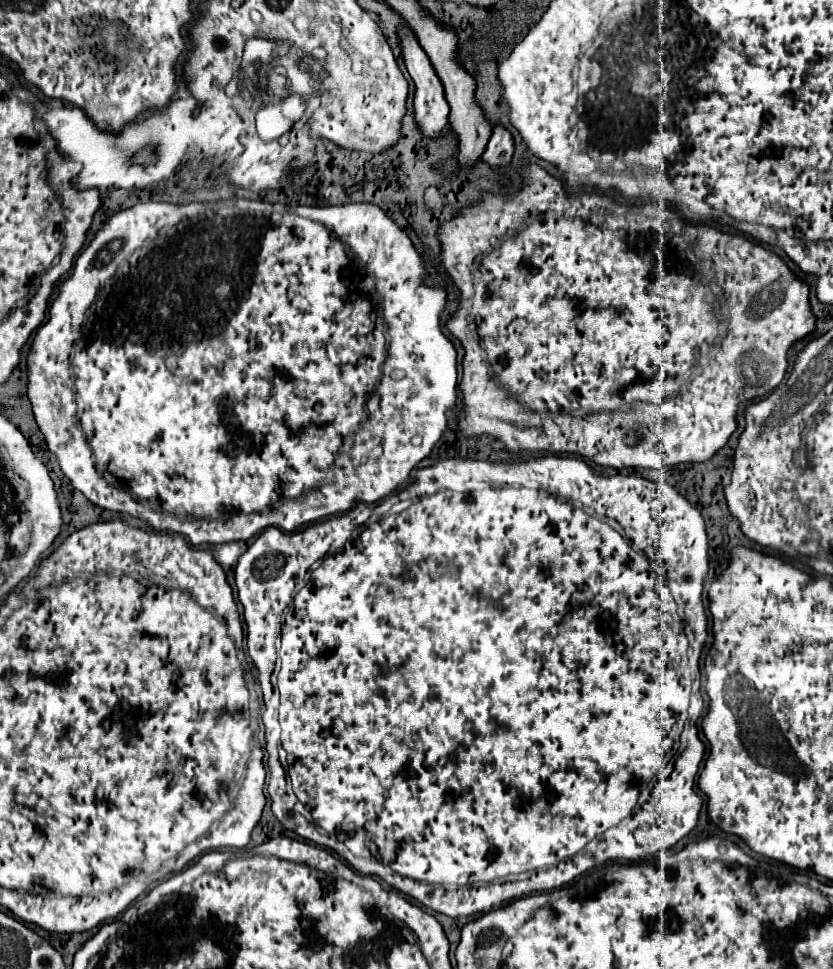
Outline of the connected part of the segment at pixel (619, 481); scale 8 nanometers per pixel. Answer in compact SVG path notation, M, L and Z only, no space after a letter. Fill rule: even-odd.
M546 456L546 458L530 458L530 460L522 460L522 462L514 462L514 464L490 464L490 462L476 462L476 460L460 460L460 458L439 460L429 467L419 468L415 472L413 482L408 483L399 492L386 497L385 500L373 508L372 506L358 504L356 508L352 508L352 512L335 515L328 520L309 524L304 530L296 530L296 532L280 532L278 528L266 528L256 538L256 542L250 544L250 548L240 556L238 566L236 566L236 588L238 588L238 600L244 606L244 622L248 626L248 656L252 658L254 666L258 668L258 680L260 680L263 694L265 708L262 714L262 721L265 727L268 764L270 764L268 794L272 798L272 812L274 812L274 816L282 822L284 828L294 830L300 838L335 852L340 858L348 862L352 868L356 868L358 872L370 874L370 876L380 876L386 884L390 884L398 892L402 892L406 896L412 896L420 904L424 904L426 908L436 910L440 914L446 914L450 918L472 916L472 914L486 914L492 908L506 906L508 902L524 898L524 896L530 896L534 892L556 890L556 888L568 884L578 874L603 865L608 861L640 861L646 858L646 856L658 852L658 850L672 848L680 838L684 838L696 826L698 812L702 808L702 800L694 792L694 778L696 778L696 772L698 772L700 762L704 758L704 744L700 742L698 737L697 724L705 704L697 691L700 687L698 656L700 656L700 650L702 650L702 646L706 642L706 614L704 614L704 606L702 606L702 600L700 600L702 582L704 582L706 572L708 572L708 536L706 536L706 530L704 530L702 514L684 496L680 496L672 488L672 485L666 484L666 482L644 480L640 476L622 476L622 474L600 476L592 466L588 466L584 460L578 460L578 458ZM318 560L322 560L320 566L314 568L314 572L310 574L310 580L304 584L304 588L300 588L296 592L298 584L302 586L302 580L304 580L306 572L310 570L310 566L314 562L318 562ZM658 576L664 576L666 581L673 581L667 582L667 584L671 592L671 598L675 600L678 614L682 616L683 622L678 620L676 616L670 616L670 614L666 614L662 610L660 596L656 592ZM290 602L292 602L292 608L288 610L288 614L284 618L284 624L282 624L282 612L284 612L284 608ZM278 636L280 636L280 648L278 648L280 650L278 652L280 661L276 662L276 658L278 658L278 654L276 654L276 640L278 640Z

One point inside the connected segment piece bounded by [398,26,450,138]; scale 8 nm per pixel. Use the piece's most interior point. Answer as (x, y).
(432, 110)

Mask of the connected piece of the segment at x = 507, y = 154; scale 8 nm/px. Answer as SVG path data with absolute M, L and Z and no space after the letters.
M496 124L492 130L492 136L488 140L488 146L482 154L482 160L488 162L490 166L506 166L506 164L510 164L512 154L514 154L512 134L504 126Z

